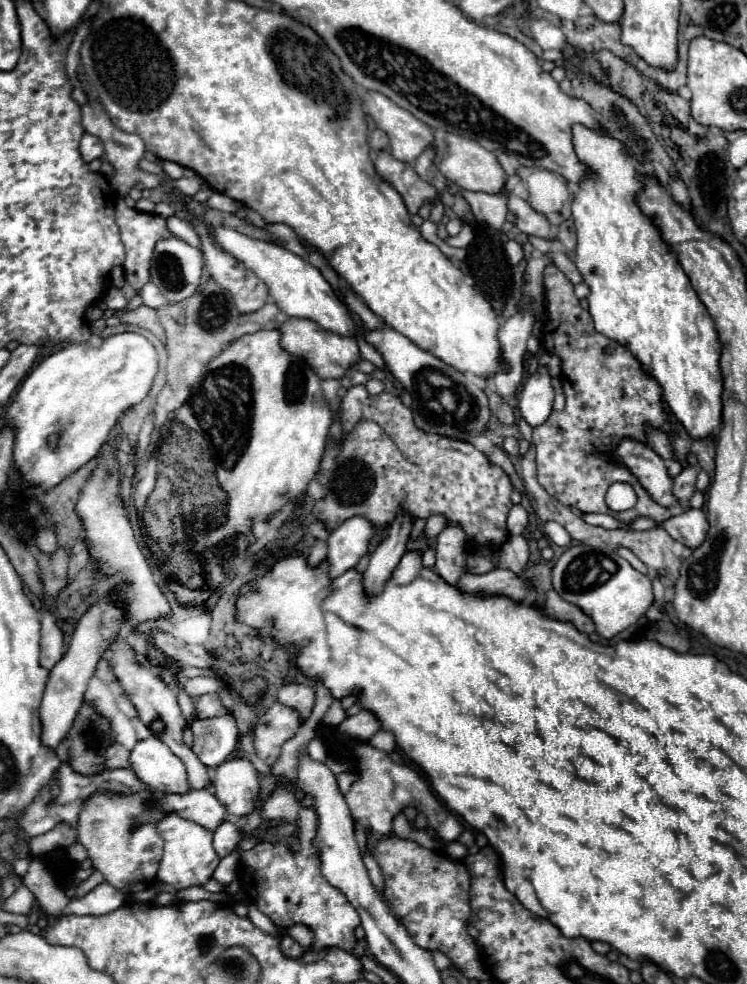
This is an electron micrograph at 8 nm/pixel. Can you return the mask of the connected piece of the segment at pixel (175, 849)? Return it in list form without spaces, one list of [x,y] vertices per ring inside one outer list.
[[[170,813],[168,817],[164,817],[158,823],[158,833],[166,841],[164,843],[164,857],[160,861],[160,869],[158,869],[158,875],[156,875],[158,881],[168,883],[168,885],[172,885],[174,889],[180,891],[180,889],[186,889],[186,887],[192,887],[192,885],[204,885],[212,877],[214,869],[220,863],[220,857],[212,847],[212,831],[200,827],[194,821],[182,819],[176,813]]]

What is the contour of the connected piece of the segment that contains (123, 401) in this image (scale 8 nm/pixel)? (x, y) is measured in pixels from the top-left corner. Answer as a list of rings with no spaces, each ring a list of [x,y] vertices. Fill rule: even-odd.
[[[130,331],[104,337],[100,347],[92,347],[88,343],[70,343],[64,349],[48,355],[22,381],[12,405],[6,411],[4,423],[18,429],[14,443],[14,463],[18,469],[22,469],[22,477],[26,477],[26,481],[38,481],[42,489],[50,489],[78,467],[88,463],[92,457],[96,457],[96,453],[108,441],[108,435],[118,419],[148,395],[156,371],[158,353],[154,345],[144,335]],[[56,431],[60,433],[60,445],[56,451],[52,451],[48,447],[48,435]]]

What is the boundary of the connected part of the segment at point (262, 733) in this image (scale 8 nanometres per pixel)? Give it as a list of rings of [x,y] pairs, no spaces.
[[[276,701],[254,725],[254,747],[258,757],[266,765],[274,765],[280,757],[282,745],[298,733],[300,725],[300,713]]]

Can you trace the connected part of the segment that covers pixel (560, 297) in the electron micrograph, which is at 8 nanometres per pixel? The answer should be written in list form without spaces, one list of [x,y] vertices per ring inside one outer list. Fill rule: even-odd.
[[[546,265],[546,269],[544,269],[544,291],[546,291],[546,317],[548,317],[548,319],[546,319],[546,323],[544,323],[544,327],[542,327],[540,341],[542,341],[544,351],[548,351],[550,355],[560,357],[560,361],[562,361],[562,375],[564,375],[564,377],[560,377],[560,379],[562,379],[564,395],[566,395],[566,407],[564,407],[562,411],[552,411],[552,415],[548,417],[548,421],[546,421],[544,425],[540,425],[538,429],[534,429],[532,445],[534,445],[536,451],[538,481],[540,481],[540,485],[542,485],[552,497],[556,497],[558,501],[562,501],[564,505],[570,505],[570,507],[580,509],[582,513],[610,513],[612,517],[616,517],[616,519],[620,519],[620,521],[632,521],[632,519],[638,517],[638,515],[646,515],[646,517],[650,517],[650,519],[654,519],[654,521],[664,521],[666,517],[670,517],[670,509],[658,505],[658,503],[646,493],[646,489],[640,485],[640,481],[630,473],[630,469],[624,467],[624,465],[618,461],[618,457],[614,457],[614,451],[616,451],[616,447],[620,445],[620,441],[624,441],[624,439],[634,439],[634,441],[646,443],[646,429],[644,429],[646,425],[648,425],[648,427],[654,427],[654,429],[660,429],[660,427],[664,427],[664,425],[668,423],[668,415],[666,415],[664,405],[662,405],[662,387],[652,379],[652,375],[650,375],[646,369],[642,369],[640,361],[638,361],[638,359],[636,359],[636,357],[634,357],[624,345],[620,345],[620,343],[616,343],[616,341],[610,341],[608,337],[602,337],[602,335],[594,329],[594,323],[590,321],[590,313],[584,311],[584,309],[580,307],[580,301],[578,301],[576,295],[574,295],[574,285],[570,285],[570,281],[564,277],[564,273],[562,273],[556,265]],[[608,345],[614,347],[614,353],[612,353],[612,355],[604,355],[604,347],[608,347]],[[616,481],[620,481],[620,483],[630,483],[630,485],[636,489],[636,493],[638,493],[638,503],[636,503],[632,509],[622,511],[622,513],[614,513],[614,511],[610,511],[608,505],[604,503],[604,495],[606,495],[608,487],[610,487],[612,483],[616,483]]]

